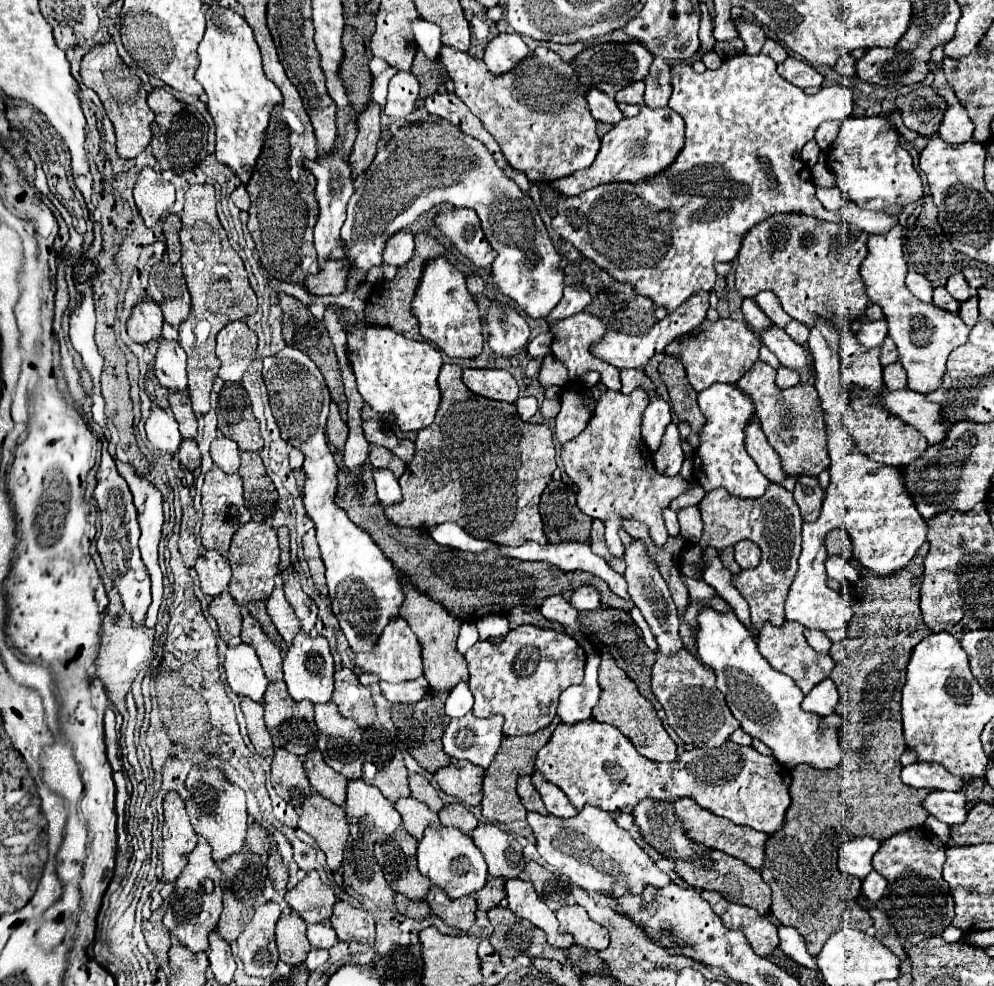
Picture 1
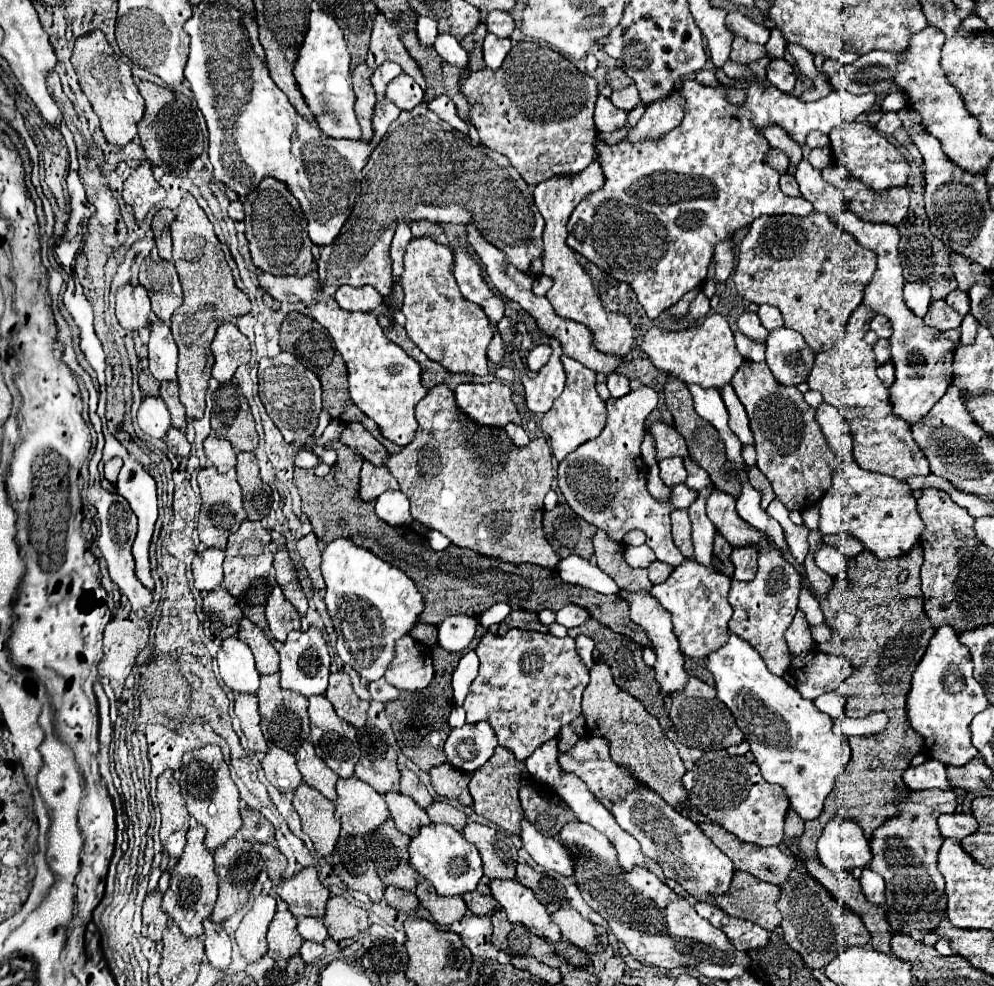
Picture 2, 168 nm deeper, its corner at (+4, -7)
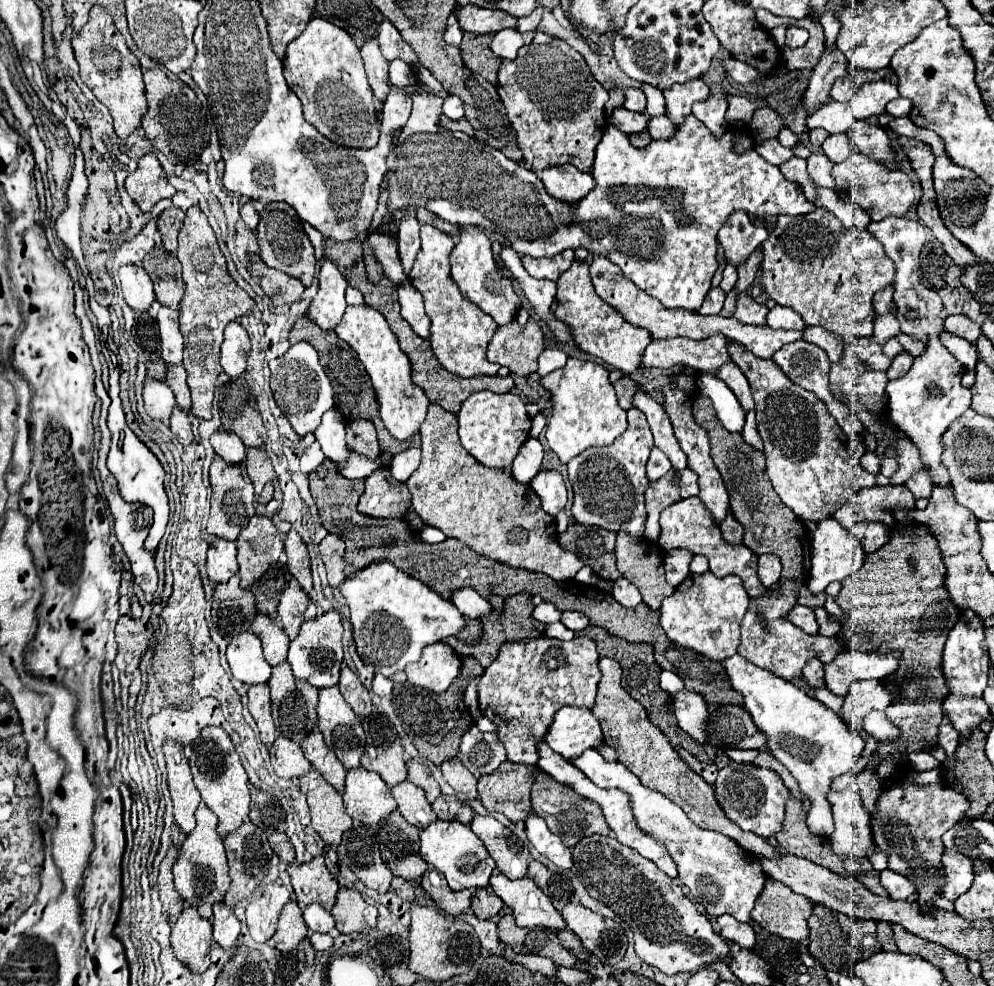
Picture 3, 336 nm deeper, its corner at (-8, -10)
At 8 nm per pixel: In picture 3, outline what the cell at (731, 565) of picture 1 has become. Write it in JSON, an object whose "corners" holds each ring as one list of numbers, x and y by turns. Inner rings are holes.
{"corners":[[727,514,727,518,719,524,719,528,721,528,721,534,723,534,725,542,743,544,743,528,731,514]]}

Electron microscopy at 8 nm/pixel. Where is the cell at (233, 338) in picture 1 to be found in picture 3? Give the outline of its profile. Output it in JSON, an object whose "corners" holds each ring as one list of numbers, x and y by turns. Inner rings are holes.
{"corners":[[231,322,225,328,225,340,221,344,221,366,227,376,239,378,245,372,249,348,251,340,247,330,239,322]]}

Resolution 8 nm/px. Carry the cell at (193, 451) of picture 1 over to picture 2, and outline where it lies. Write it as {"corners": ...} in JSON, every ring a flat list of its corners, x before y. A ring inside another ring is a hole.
{"corners":[[169,427,169,433,165,435,165,441,167,441,167,445,169,445,169,451,173,451,175,455,179,455,179,457,189,457,191,445,189,445,189,441,187,441,187,437,185,437,183,431,179,431,179,429,175,429,175,427]]}

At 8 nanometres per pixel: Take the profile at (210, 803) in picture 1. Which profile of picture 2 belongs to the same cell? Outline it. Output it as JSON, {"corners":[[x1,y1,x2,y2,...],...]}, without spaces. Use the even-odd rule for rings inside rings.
{"corners":[[205,745,201,749,193,749,185,753,179,783,181,783,181,795,187,803,187,811,207,829,205,847,209,851,221,847,227,839,231,839,241,829,239,791,229,775,229,767,223,761,219,745]]}

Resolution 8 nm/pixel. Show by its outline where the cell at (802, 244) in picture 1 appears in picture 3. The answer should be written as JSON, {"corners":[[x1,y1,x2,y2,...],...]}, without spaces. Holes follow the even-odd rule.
{"corners":[[819,206,805,216,779,216,761,248,761,284,769,298,793,308,805,324,821,326,845,344,853,344,853,352,865,366,883,371,889,368,891,360,883,354,882,346,877,348,871,340,871,300,875,292,891,286,895,264,871,232,847,230,833,212]]}

